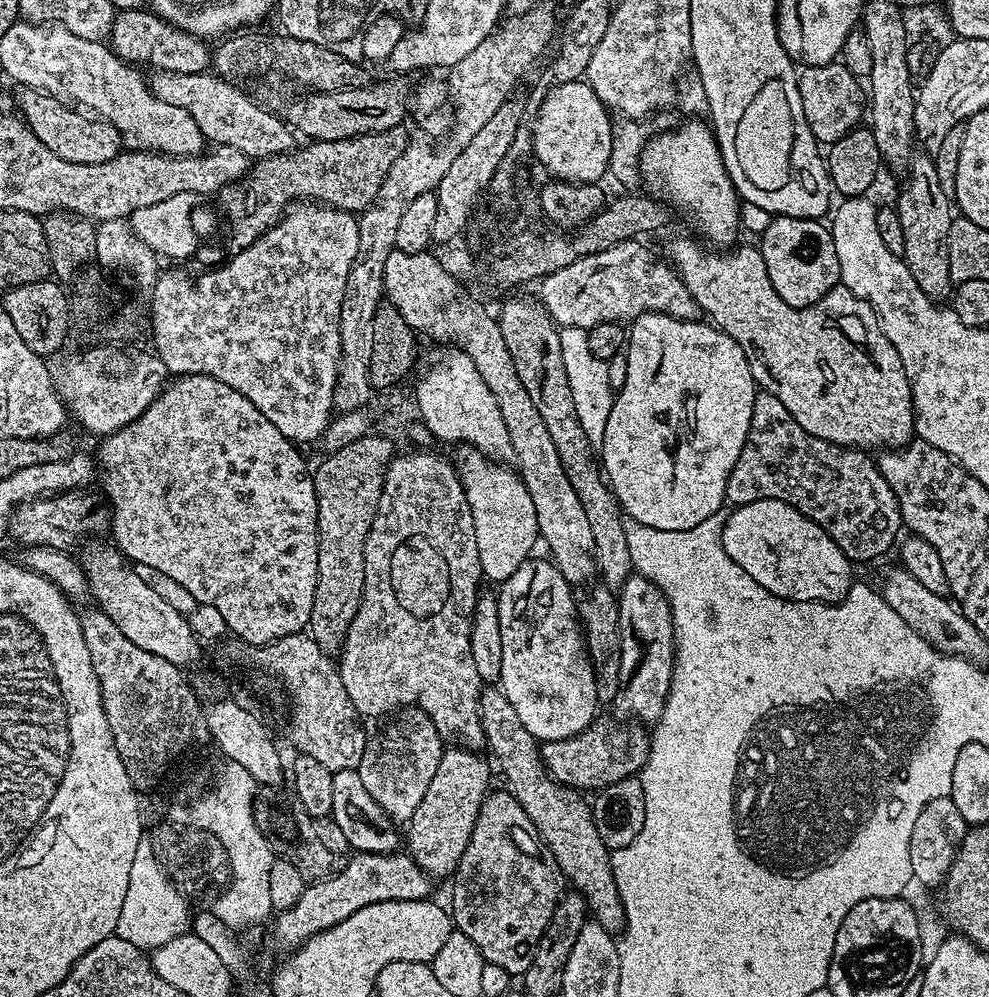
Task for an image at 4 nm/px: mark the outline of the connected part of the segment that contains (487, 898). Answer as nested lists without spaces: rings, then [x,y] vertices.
[[[489,791],[478,810],[470,842],[466,842],[466,850],[451,881],[453,884],[450,915],[454,921],[455,931],[466,934],[466,938],[470,938],[474,946],[478,946],[485,965],[492,967],[493,964],[494,967],[520,978],[534,964],[536,943],[542,938],[558,906],[562,895],[562,876],[547,859],[539,860],[538,857],[524,852],[524,828],[526,829],[528,815],[511,791],[503,791]]]

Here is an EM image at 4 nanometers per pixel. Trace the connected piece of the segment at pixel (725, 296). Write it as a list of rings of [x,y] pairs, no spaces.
[[[684,236],[670,241],[668,256],[666,255],[667,263],[671,264],[680,275],[686,290],[690,290],[690,294],[696,299],[696,304],[699,305],[703,315],[717,328],[722,329],[726,335],[732,336],[734,342],[738,342],[738,346],[742,346],[742,354],[746,354],[746,362],[750,362],[750,374],[754,374],[757,385],[763,391],[774,394],[774,398],[778,398],[778,402],[782,402],[782,406],[786,406],[786,410],[790,410],[790,414],[794,414],[794,422],[798,422],[798,426],[802,426],[802,430],[831,444],[840,444],[843,448],[891,450],[912,443],[916,430],[916,411],[912,405],[912,383],[910,378],[906,378],[906,366],[902,366],[902,358],[898,358],[898,350],[894,350],[890,338],[886,338],[880,325],[880,319],[876,316],[876,312],[868,300],[863,300],[849,288],[837,286],[828,291],[817,304],[811,304],[809,308],[791,308],[786,306],[786,302],[782,302],[782,298],[778,298],[774,286],[770,286],[770,278],[766,274],[766,262],[762,262],[759,247],[732,246],[727,250],[713,250],[703,243],[700,244],[695,244],[694,241],[687,240]]]

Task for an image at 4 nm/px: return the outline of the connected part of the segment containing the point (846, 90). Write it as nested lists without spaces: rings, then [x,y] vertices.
[[[839,62],[813,68],[805,67],[803,71],[798,76],[798,94],[802,98],[806,122],[817,144],[831,146],[861,123],[860,115],[863,112],[865,115],[866,112],[865,89],[858,77],[850,74],[850,70],[846,70],[846,66]]]

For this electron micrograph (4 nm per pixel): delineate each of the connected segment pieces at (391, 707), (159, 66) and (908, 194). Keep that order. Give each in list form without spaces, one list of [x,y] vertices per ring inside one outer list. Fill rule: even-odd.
[[[412,450],[409,456],[400,456],[400,454],[393,455],[391,462],[388,464],[388,469],[384,475],[384,485],[382,486],[382,496],[378,502],[378,510],[374,514],[374,522],[370,526],[370,534],[366,538],[366,550],[364,551],[364,561],[366,562],[366,582],[364,583],[364,593],[362,594],[362,602],[358,606],[358,614],[354,614],[354,622],[350,622],[350,630],[344,639],[344,647],[338,653],[338,667],[340,670],[340,677],[342,678],[342,686],[346,688],[346,694],[350,694],[350,702],[354,702],[357,712],[361,717],[368,718],[368,716],[384,716],[395,713],[402,708],[421,708],[430,718],[430,722],[434,722],[434,726],[439,730],[441,736],[451,738],[453,741],[459,742],[463,747],[469,750],[480,750],[485,747],[486,741],[484,739],[484,730],[482,722],[480,721],[480,690],[482,681],[478,678],[478,669],[474,666],[474,657],[470,654],[470,630],[472,629],[472,616],[476,612],[476,599],[482,595],[482,573],[480,568],[478,545],[475,541],[474,518],[471,517],[470,506],[467,505],[466,494],[463,492],[462,482],[459,480],[456,469],[451,463],[448,464],[444,460],[439,460],[436,456],[431,456],[428,450]]]
[[[143,7],[117,11],[116,21],[113,22],[112,31],[108,33],[106,40],[119,60],[131,66],[149,64],[149,69],[158,72],[198,74],[209,71],[212,62],[213,49],[207,39],[178,30],[155,12]]]
[[[913,155],[906,179],[908,181],[905,182],[900,197],[894,201],[896,213],[902,222],[902,259],[910,274],[914,274],[914,282],[922,286],[922,294],[926,294],[931,300],[944,302],[949,299],[954,288],[950,278],[950,254],[946,250],[946,238],[954,219],[954,204],[938,182],[936,162],[931,155]]]

